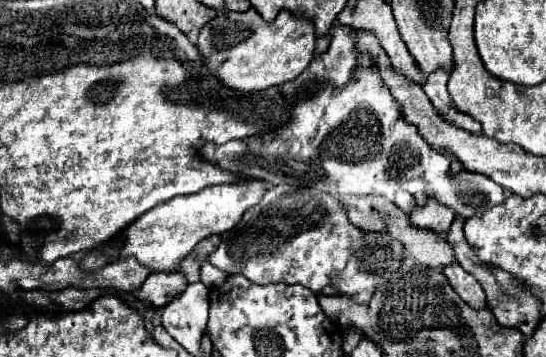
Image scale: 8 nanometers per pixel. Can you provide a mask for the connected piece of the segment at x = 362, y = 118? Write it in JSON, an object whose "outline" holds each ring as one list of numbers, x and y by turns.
{"outline":[[337,24,331,32,327,52,317,56,299,78,285,82,279,88,291,106,291,120,287,126,283,126,279,132,249,136,245,140,229,140,221,146,205,144,199,152,201,158,211,164,225,164,229,172,245,178,259,178,273,186,281,182,295,186,319,186,327,188,327,192,333,196,391,194,401,188,413,196,417,192,425,192,425,196,437,194,445,206,453,206,453,210,457,210,457,214,463,218,481,214,485,206,501,204,505,200,505,190,501,190,501,186,497,186,491,178,473,172,461,172,457,178,449,176,449,158,437,150,431,150,431,146,417,132,417,126,405,122,401,106,393,100,389,88,383,84,373,56,357,50,357,38,353,32,355,30,351,26]]}

